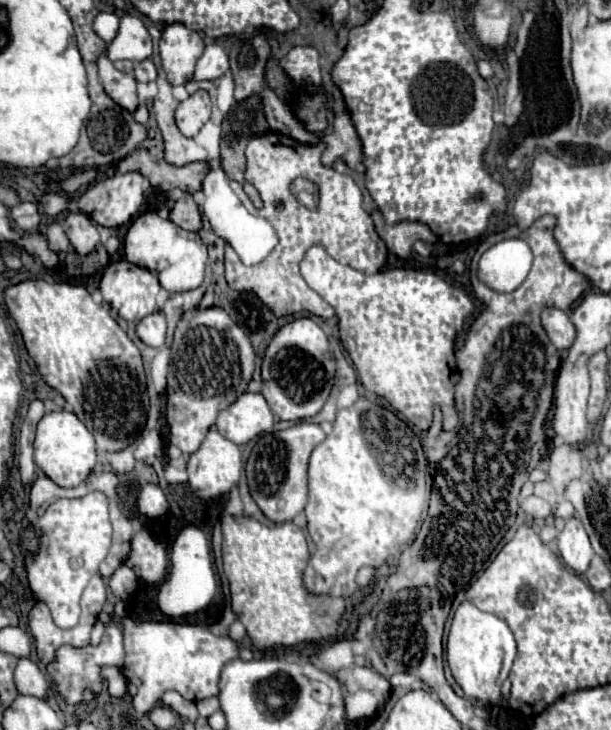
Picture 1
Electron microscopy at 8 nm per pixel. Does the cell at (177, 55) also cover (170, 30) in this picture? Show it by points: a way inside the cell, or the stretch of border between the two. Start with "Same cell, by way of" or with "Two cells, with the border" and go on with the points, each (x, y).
Same cell, by way of (184, 39)

